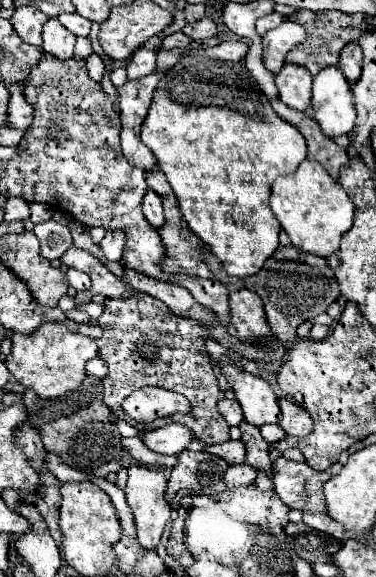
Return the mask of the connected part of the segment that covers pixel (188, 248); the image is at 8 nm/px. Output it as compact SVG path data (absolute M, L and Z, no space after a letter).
M156 168L152 172L146 174L146 182L148 182L148 188L154 190L156 194L160 194L162 202L164 202L164 214L166 214L166 224L160 228L160 238L162 238L162 244L166 246L164 250L164 258L160 262L160 268L162 272L170 272L170 274L188 274L188 276L202 276L202 278L212 278L212 272L208 270L208 266L204 264L204 258L202 258L202 248L204 248L204 242L188 228L184 216L180 214L180 208L178 208L178 200L176 200L176 194L172 190L172 186L168 184L168 180L164 178L164 174Z

